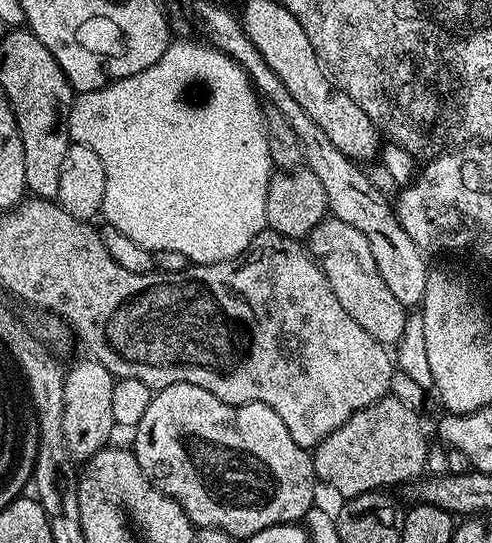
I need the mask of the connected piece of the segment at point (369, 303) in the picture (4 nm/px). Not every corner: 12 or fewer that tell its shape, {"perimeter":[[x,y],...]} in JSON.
{"perimeter":[[329,215],[308,234],[338,303],[396,347],[410,313],[366,235]]}

